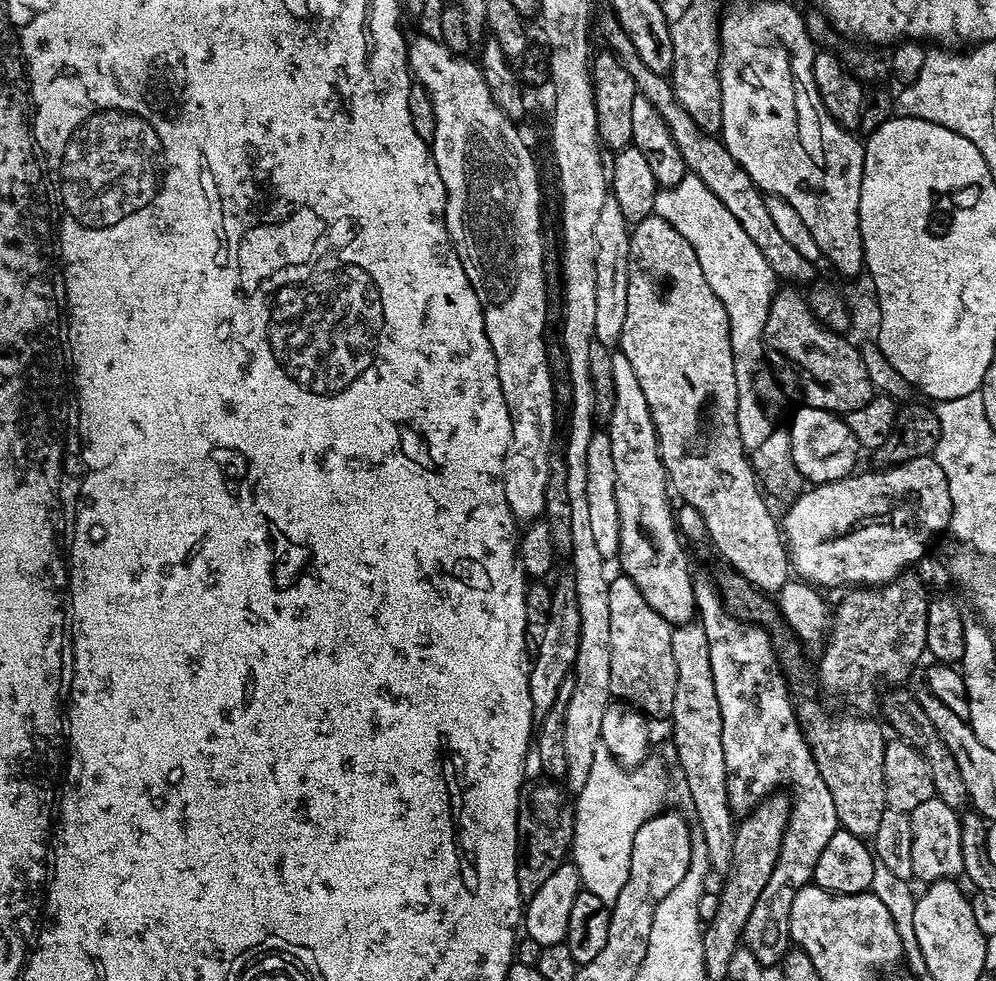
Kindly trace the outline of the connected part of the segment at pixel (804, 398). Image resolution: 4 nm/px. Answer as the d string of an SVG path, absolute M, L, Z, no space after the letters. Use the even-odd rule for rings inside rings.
M777 287L770 302L770 314L766 314L764 354L780 391L789 401L797 400L795 403L805 408L847 414L872 400L874 389L870 374L860 357L859 347L852 345L848 338L820 323L810 310L807 295L799 287Z

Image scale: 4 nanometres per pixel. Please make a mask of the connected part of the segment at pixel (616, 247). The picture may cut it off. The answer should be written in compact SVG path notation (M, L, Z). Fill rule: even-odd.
M611 194L600 207L599 217L594 230L596 245L596 321L594 334L602 346L615 349L620 342L622 325L626 323L626 293L630 287L630 225L626 214L618 207L618 202Z

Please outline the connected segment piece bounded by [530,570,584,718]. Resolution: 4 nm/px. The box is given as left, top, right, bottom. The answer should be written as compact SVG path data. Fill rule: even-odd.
M571 571L557 578L552 588L552 605L550 606L550 623L546 626L546 634L535 645L534 655L531 657L532 669L530 670L530 702L532 715L543 718L554 706L554 698L558 698L558 686L570 675L578 659L578 642L582 639L582 614L578 614L578 594L576 582Z

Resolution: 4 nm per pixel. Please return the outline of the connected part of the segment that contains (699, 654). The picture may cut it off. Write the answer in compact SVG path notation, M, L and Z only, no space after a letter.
M699 622L673 627L670 650L674 650L674 666L678 670L674 710L670 717L672 744L676 747L676 760L680 763L680 772L684 775L688 796L692 799L693 806L696 807L696 816L700 819L701 830L704 831L702 839L708 851L711 871L724 874L732 865L736 824L726 794L726 758L722 758L722 710L718 710L718 694L714 691L714 674L710 670L710 642L706 642L706 630Z

